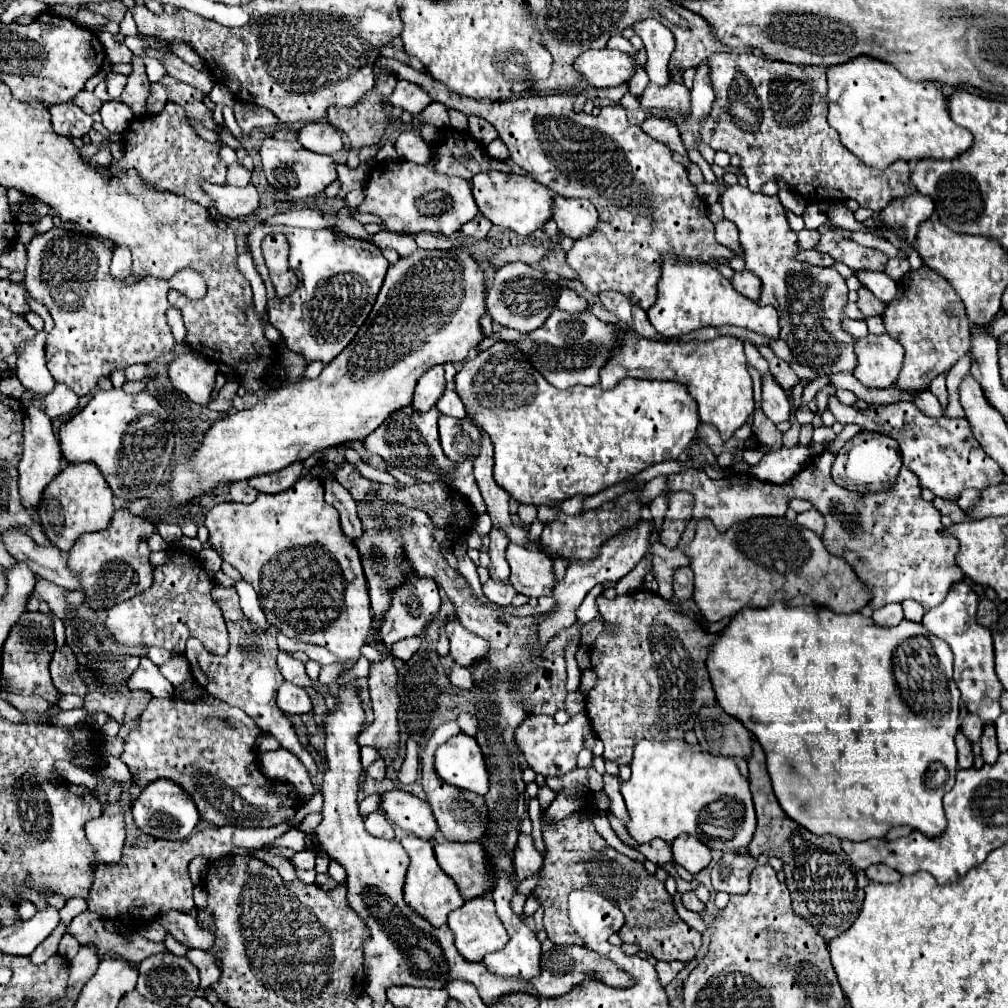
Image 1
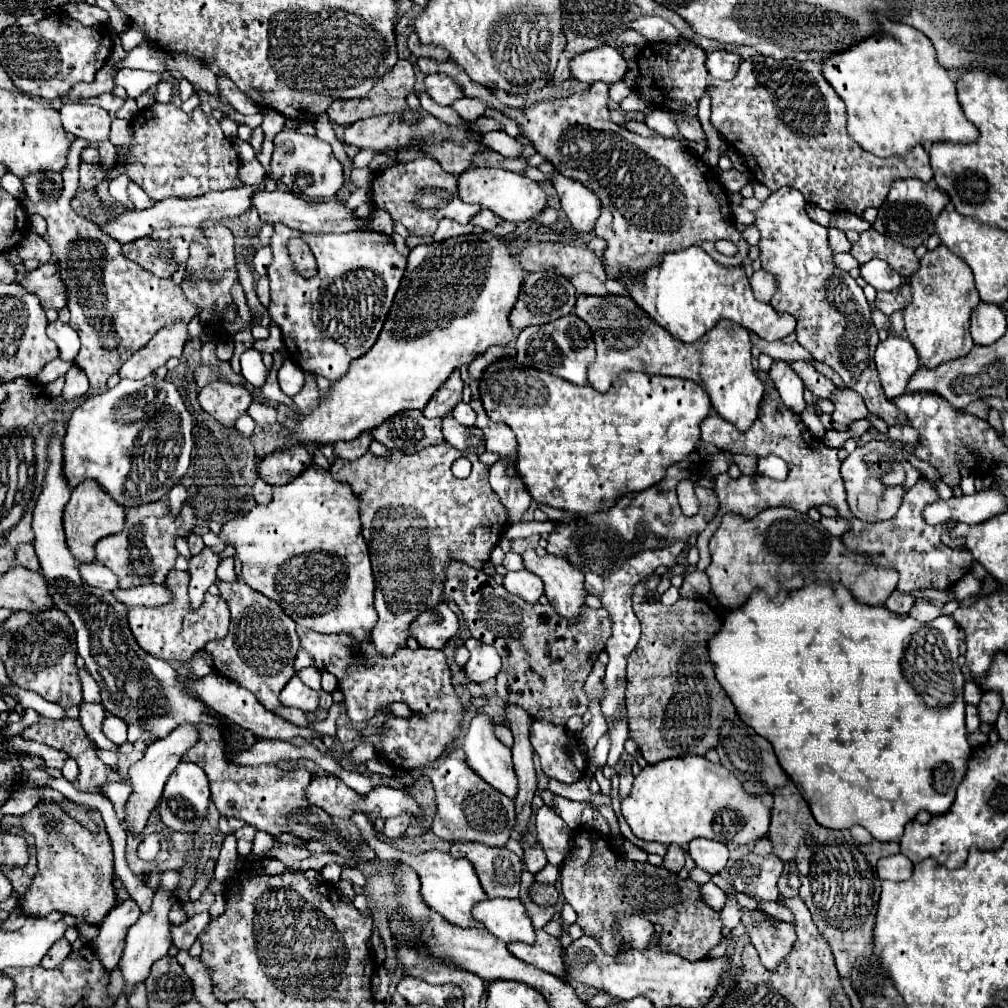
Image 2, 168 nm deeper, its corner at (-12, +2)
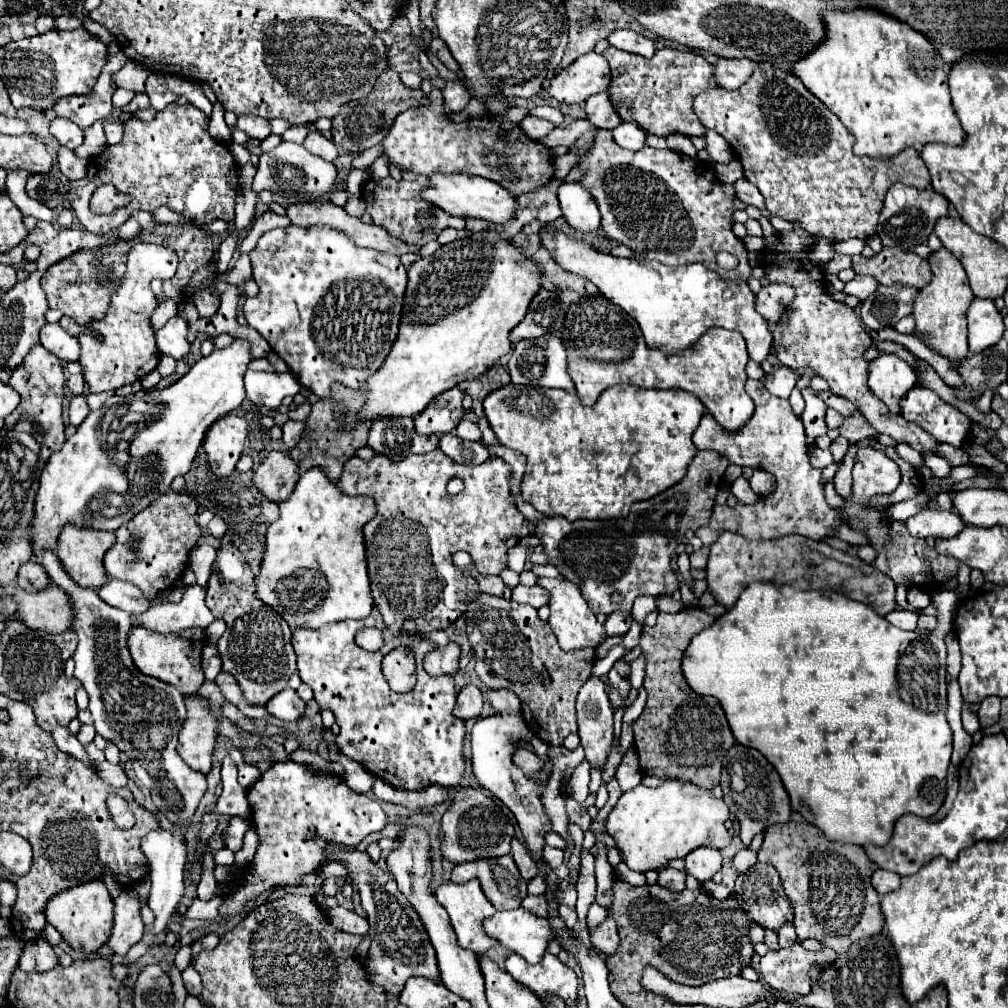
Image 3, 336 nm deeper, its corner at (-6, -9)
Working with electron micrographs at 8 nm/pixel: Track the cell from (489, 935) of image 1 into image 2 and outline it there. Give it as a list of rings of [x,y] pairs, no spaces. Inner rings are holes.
[[[492,898],[474,906],[474,920],[482,922],[484,928],[504,944],[526,942],[534,944],[534,926],[520,904],[520,900]]]

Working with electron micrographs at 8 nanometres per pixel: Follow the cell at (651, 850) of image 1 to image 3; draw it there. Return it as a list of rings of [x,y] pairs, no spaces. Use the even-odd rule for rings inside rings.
[[[672,867],[662,869],[660,871],[660,877],[658,877],[658,885],[660,887],[666,887],[670,891],[680,893],[680,891],[686,889],[686,873],[684,871],[678,871],[678,869],[672,869]]]

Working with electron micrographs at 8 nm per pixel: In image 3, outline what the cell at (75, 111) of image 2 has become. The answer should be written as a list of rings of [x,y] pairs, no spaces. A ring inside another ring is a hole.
[[[54,119],[50,123],[50,133],[58,139],[60,145],[68,149],[76,149],[78,145],[82,145],[84,139],[84,131],[76,127],[76,123],[70,123],[68,119]]]

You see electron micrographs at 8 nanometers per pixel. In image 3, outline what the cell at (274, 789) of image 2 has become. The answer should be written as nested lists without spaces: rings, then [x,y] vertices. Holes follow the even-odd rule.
[[[326,847],[326,855],[330,859],[344,861],[352,883],[360,889],[360,901],[362,909],[366,911],[368,923],[370,923],[370,949],[366,957],[366,971],[370,983],[382,985],[388,995],[398,995],[406,981],[410,977],[426,977],[426,979],[440,979],[438,963],[436,963],[436,951],[430,943],[430,937],[426,935],[424,923],[420,921],[416,909],[410,905],[410,901],[402,895],[398,885],[394,883],[394,877],[390,877],[386,871],[382,871],[366,851],[352,851],[352,849],[340,849],[340,847]]]

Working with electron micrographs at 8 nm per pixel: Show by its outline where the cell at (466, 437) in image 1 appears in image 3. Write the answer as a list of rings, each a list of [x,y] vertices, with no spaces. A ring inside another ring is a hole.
[[[446,433],[440,439],[440,449],[456,463],[464,465],[480,465],[488,461],[490,451],[480,441],[464,441],[458,439],[454,433]]]

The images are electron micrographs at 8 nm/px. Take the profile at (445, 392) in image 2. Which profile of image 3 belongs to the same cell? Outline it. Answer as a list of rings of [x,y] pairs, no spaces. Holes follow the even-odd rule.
[[[458,387],[440,393],[436,399],[430,401],[430,405],[420,415],[414,417],[416,433],[446,435],[452,429],[456,429],[464,417],[462,399],[464,399],[464,393]]]

